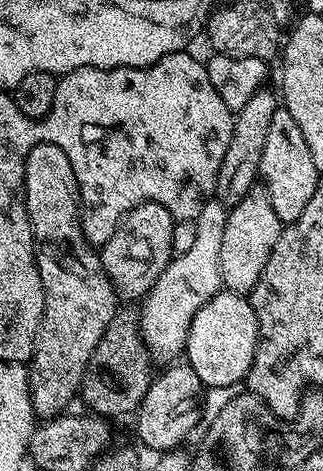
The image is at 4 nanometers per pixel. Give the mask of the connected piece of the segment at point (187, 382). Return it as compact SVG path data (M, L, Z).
M172 363L164 374L157 376L146 391L140 408L134 414L136 433L148 449L156 451L176 451L192 433L192 428L202 421L202 398L206 387L198 375L186 363Z

